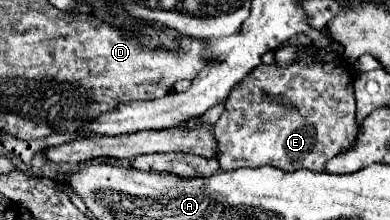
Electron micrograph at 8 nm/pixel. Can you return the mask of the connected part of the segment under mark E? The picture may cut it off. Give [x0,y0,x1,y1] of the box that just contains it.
[214,54,356,172]

